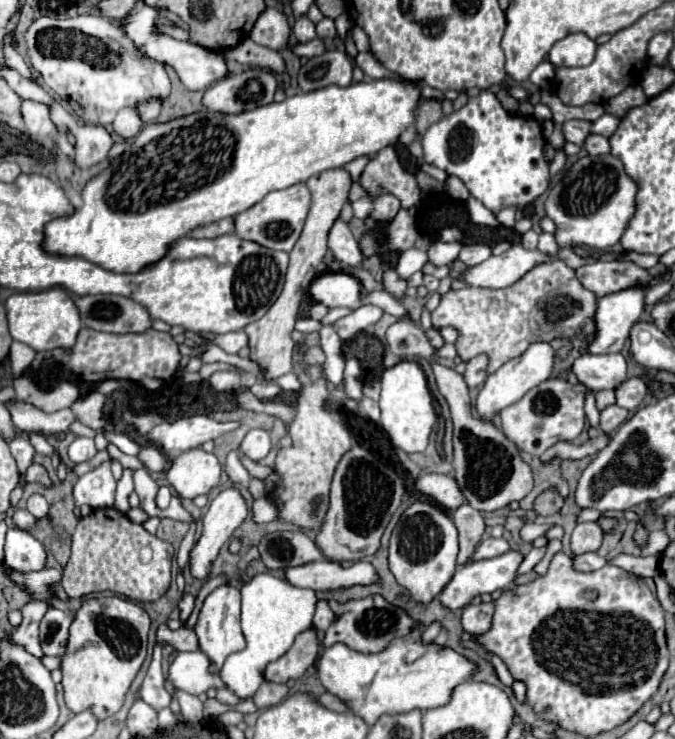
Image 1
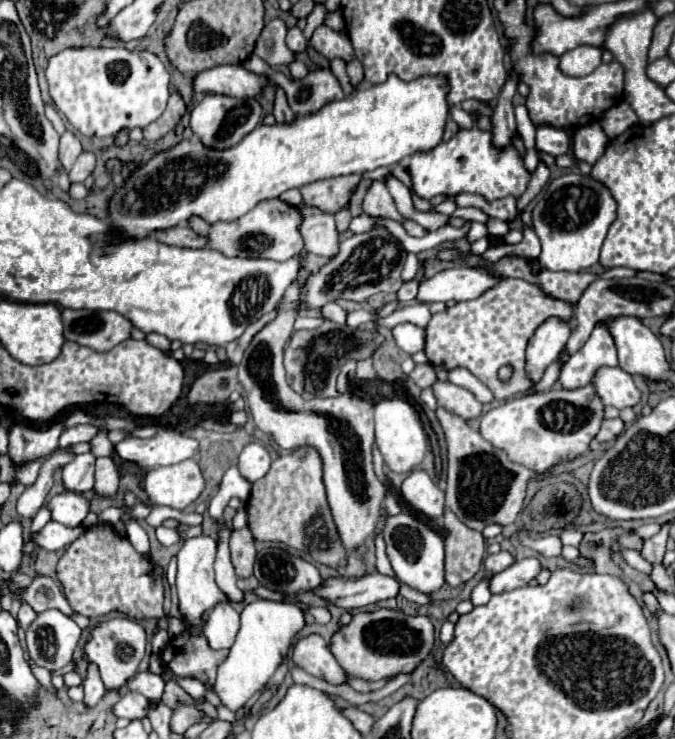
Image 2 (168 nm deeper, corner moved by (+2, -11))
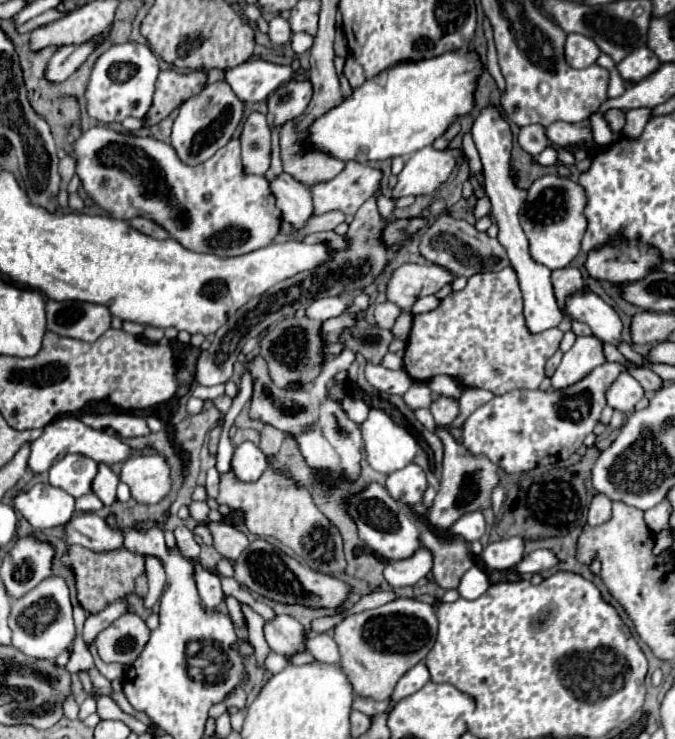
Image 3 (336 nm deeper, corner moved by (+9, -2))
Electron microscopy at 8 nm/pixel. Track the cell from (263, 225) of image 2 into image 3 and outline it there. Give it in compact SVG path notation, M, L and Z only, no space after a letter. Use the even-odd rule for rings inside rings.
M93 127L75 141L77 175L83 181L87 195L109 211L115 219L129 221L133 217L147 217L159 223L185 249L197 253L215 253L221 257L243 255L273 243L281 231L281 211L275 205L269 183L263 175L245 175L241 171L239 139L231 139L209 161L189 167L181 163L171 145L151 137L131 137L115 133L109 127Z

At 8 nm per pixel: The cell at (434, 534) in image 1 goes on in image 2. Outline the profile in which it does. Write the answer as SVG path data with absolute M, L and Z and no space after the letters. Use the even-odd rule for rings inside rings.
M410 512L388 516L382 532L386 542L386 554L390 558L396 578L402 584L408 584L424 594L436 592L444 584L444 540L438 532L418 522Z

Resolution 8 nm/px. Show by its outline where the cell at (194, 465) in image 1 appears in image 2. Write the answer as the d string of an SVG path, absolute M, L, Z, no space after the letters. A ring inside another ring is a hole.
M184 460L174 466L152 468L144 474L144 492L150 504L184 510L204 490L204 478L196 460Z

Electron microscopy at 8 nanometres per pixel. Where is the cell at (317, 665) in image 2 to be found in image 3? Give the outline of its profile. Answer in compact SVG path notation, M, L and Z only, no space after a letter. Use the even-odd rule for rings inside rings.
M277 615L271 623L265 623L265 639L279 655L305 653L305 637L305 627L289 615Z

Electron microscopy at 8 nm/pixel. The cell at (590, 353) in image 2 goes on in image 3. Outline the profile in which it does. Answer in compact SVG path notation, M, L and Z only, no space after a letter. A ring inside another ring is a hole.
M579 335L575 345L563 355L561 365L557 367L555 375L551 377L551 385L555 389L569 387L583 379L591 369L605 363L603 343L595 335Z

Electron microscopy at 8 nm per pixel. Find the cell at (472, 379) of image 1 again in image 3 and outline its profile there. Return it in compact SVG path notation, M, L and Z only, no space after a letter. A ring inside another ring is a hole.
M437 395L435 401L431 403L431 415L439 425L449 425L457 419L459 415L459 399L447 397L447 395Z

